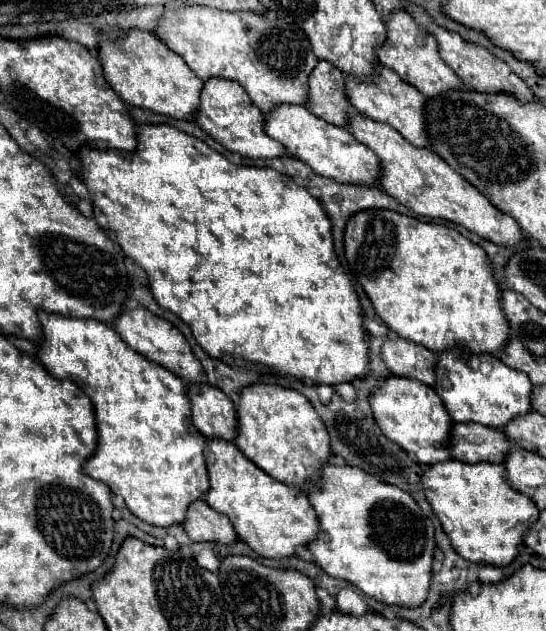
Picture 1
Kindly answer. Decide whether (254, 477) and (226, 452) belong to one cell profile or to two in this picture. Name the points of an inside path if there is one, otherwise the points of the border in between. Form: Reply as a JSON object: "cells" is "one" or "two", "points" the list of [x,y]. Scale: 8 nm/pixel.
{"cells":"one","points":[[239,482],[220,464]]}

